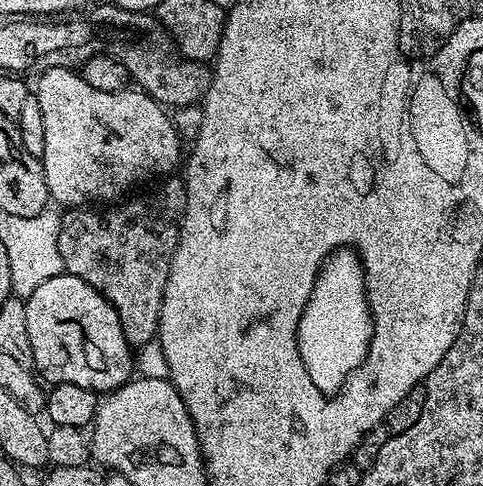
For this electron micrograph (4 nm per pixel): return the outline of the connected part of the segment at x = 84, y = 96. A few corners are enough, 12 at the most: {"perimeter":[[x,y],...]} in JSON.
{"perimeter":[[66,66],[34,82],[48,197],[80,208],[181,165],[169,111]]}

